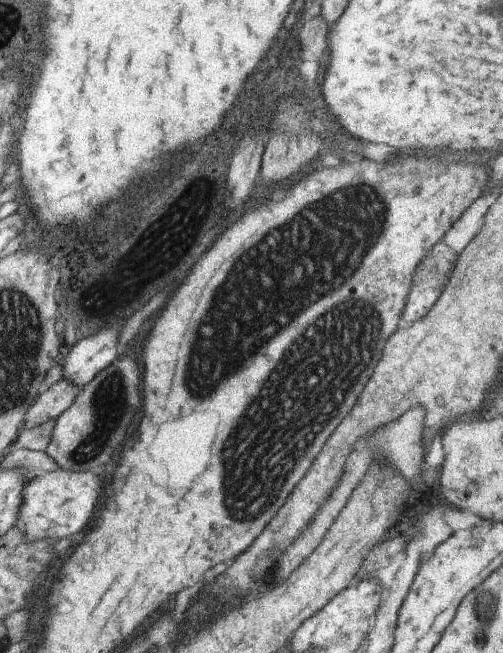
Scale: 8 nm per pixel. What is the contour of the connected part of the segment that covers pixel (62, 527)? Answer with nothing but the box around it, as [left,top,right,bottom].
[14,468,99,543]

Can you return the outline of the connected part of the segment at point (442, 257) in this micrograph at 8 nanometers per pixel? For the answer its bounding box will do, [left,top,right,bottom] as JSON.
[401,244,457,322]

